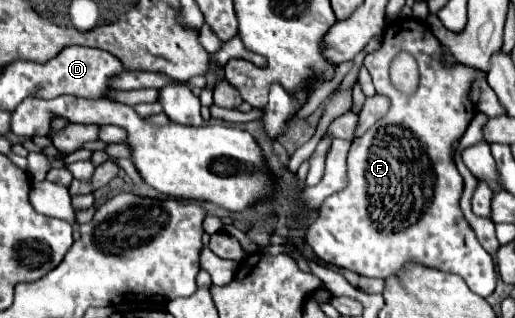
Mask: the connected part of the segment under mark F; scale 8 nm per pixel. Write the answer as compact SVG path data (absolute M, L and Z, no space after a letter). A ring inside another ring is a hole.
M398 18L390 22L382 36L382 48L368 54L364 58L364 66L374 80L376 92L388 96L392 106L382 120L366 130L366 134L352 140L348 152L348 186L322 202L318 220L312 222L306 232L306 242L326 262L348 268L362 276L390 278L390 274L398 274L408 262L412 262L448 274L458 274L474 294L484 298L490 296L496 288L494 260L482 248L476 232L462 214L460 196L464 190L464 178L452 160L452 146L464 136L476 112L476 106L470 100L472 84L474 80L486 78L486 72L462 62L446 64L440 40L424 22L416 18ZM400 52L412 54L420 68L420 84L412 96L398 92L388 76L390 62Z

